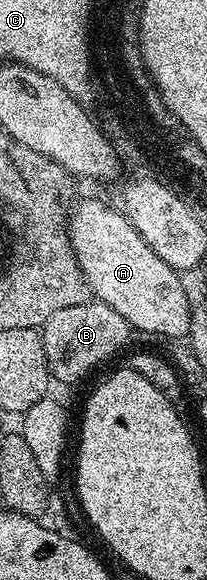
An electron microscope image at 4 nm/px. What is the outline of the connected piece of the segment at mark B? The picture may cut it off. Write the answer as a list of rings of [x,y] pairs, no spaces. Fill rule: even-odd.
[[[98,299],[55,311],[41,328],[44,357],[50,376],[57,382],[81,380],[91,369],[115,354],[127,341],[131,328],[115,309]]]

